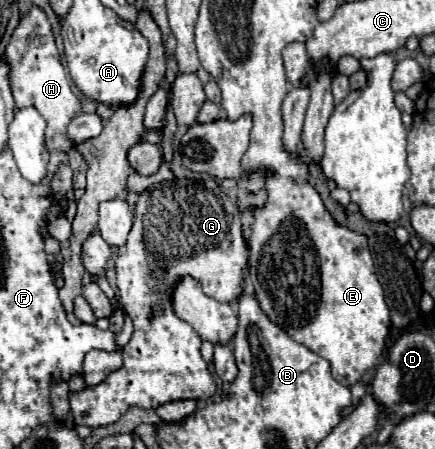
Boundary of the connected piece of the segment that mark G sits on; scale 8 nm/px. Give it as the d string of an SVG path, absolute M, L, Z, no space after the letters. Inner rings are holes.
M170 180L154 184L136 198L136 218L128 234L128 242L118 248L116 256L116 282L124 312L132 318L134 332L130 342L122 348L122 368L114 370L106 380L96 386L84 388L84 392L70 392L70 414L76 424L98 428L114 424L128 408L158 408L168 402L196 398L206 400L216 392L208 364L202 360L202 340L196 330L180 320L172 308L172 292L180 278L192 276L202 284L206 296L218 302L234 302L244 292L244 280L248 274L248 246L242 238L240 210L232 198L228 198L216 180Z

